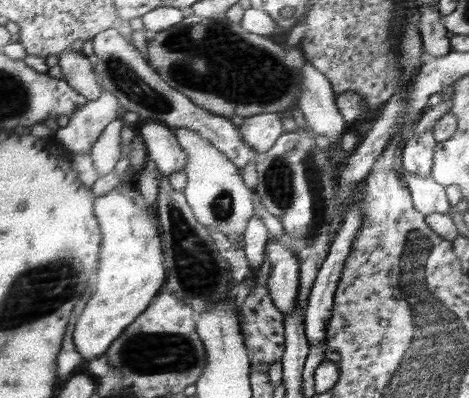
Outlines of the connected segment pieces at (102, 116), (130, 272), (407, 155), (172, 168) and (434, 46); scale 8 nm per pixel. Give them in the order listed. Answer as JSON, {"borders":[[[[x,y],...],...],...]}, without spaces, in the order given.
{"borders":[[[[104,89],[102,97],[91,100],[76,114],[71,116],[69,124],[61,128],[57,143],[74,154],[91,154],[96,143],[107,127],[118,119],[122,103],[110,89]]],[[[128,182],[121,190],[112,190],[96,200],[96,216],[104,236],[100,269],[96,273],[98,290],[88,306],[82,306],[86,312],[75,330],[76,346],[87,362],[106,355],[126,329],[150,308],[169,278],[167,262],[164,262],[163,231],[158,226],[156,214],[152,216],[142,205],[136,204],[134,195]]],[[[434,125],[424,134],[414,139],[408,139],[402,154],[403,170],[412,174],[428,177],[434,164],[434,147],[436,140],[433,136]]],[[[150,119],[144,124],[141,136],[148,145],[150,160],[157,162],[159,170],[170,177],[185,170],[190,155],[179,142],[176,132],[165,123]]],[[[419,6],[419,32],[423,40],[423,52],[436,58],[446,57],[452,52],[452,42],[448,38],[447,28],[440,22],[442,15],[439,8]]]]}

